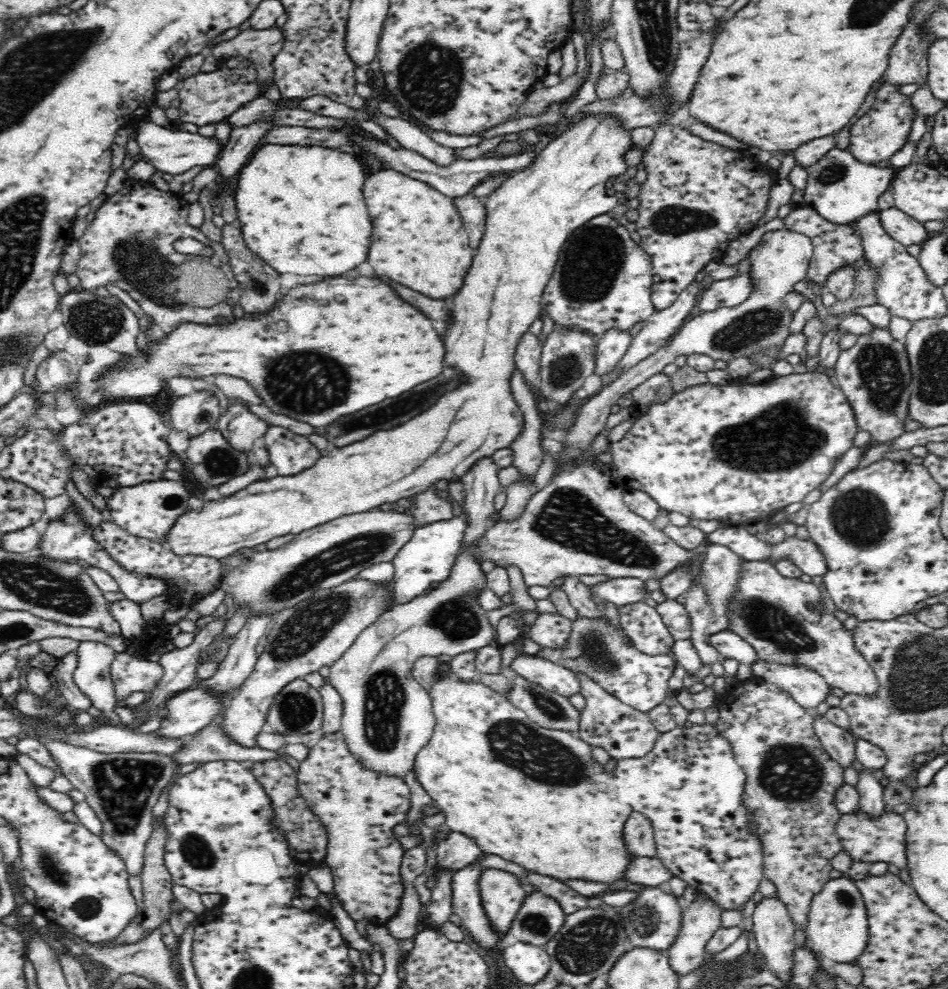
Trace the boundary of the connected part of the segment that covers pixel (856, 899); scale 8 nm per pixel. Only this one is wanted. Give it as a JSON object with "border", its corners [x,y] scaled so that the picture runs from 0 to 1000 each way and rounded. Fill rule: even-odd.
{"border":[[[879,885],[867,901],[859,906],[848,940],[861,964],[880,973],[901,974],[916,957],[916,930],[911,910],[899,888]]]}

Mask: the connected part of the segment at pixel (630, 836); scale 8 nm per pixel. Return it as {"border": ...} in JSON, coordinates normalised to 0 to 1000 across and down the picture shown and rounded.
{"border":[[[667,821],[658,835],[660,858],[670,867],[694,867],[686,830],[674,821]]]}

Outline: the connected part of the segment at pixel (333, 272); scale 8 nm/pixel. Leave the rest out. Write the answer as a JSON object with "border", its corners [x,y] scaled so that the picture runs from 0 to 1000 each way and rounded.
{"border":[[[278,146],[270,151],[247,184],[251,230],[261,251],[293,277],[350,281],[386,265],[392,226],[380,192],[384,170],[373,158],[377,156],[361,156],[360,152],[346,152],[341,148]]]}

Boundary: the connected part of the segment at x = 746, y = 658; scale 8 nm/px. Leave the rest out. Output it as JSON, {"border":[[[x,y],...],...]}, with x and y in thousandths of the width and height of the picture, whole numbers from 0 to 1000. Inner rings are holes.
{"border":[[[772,636],[752,641],[748,649],[758,659],[762,666],[774,666],[789,672],[801,668],[797,656]]]}

